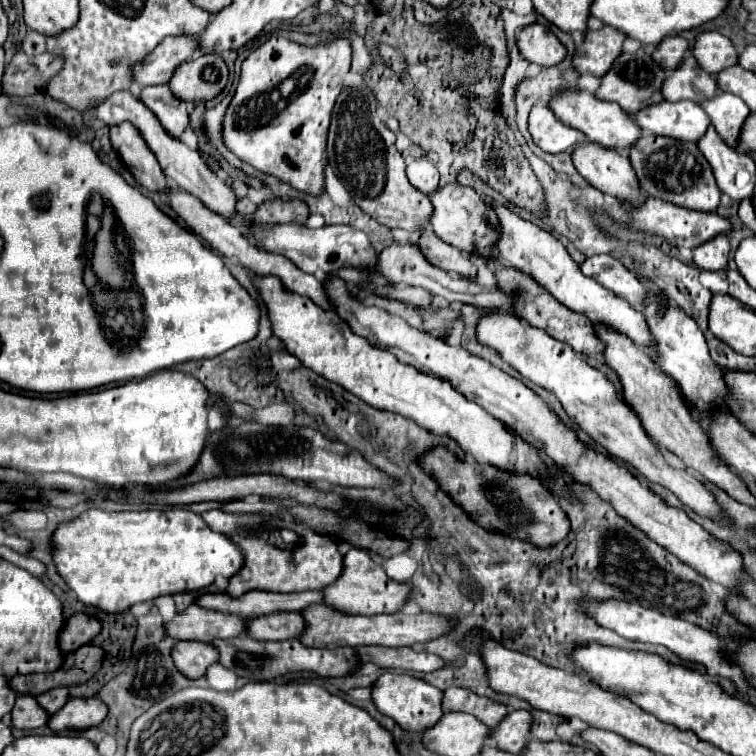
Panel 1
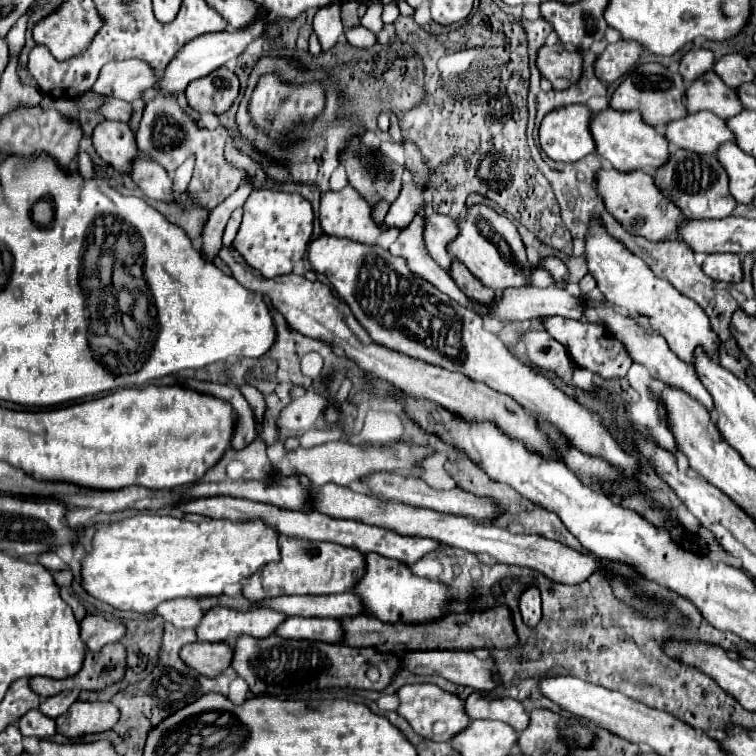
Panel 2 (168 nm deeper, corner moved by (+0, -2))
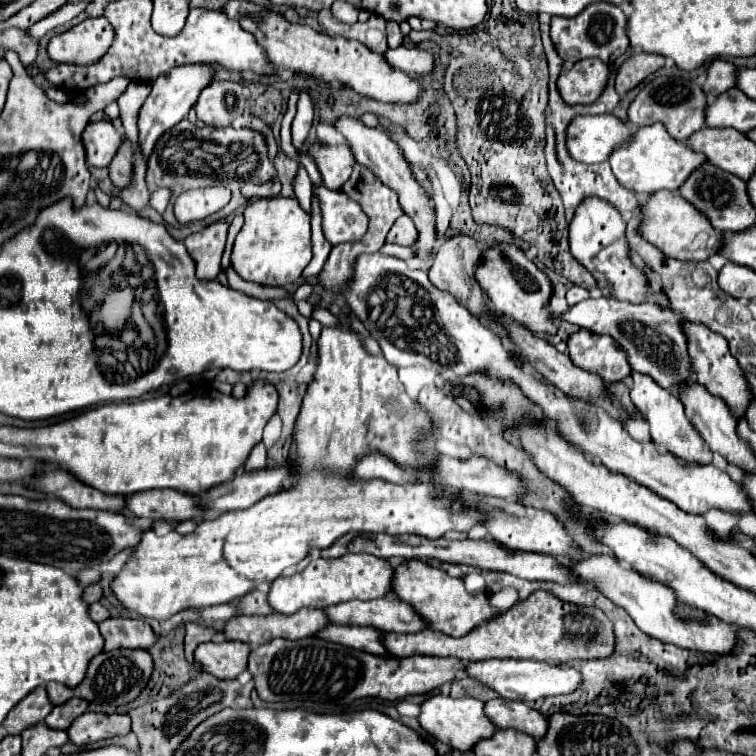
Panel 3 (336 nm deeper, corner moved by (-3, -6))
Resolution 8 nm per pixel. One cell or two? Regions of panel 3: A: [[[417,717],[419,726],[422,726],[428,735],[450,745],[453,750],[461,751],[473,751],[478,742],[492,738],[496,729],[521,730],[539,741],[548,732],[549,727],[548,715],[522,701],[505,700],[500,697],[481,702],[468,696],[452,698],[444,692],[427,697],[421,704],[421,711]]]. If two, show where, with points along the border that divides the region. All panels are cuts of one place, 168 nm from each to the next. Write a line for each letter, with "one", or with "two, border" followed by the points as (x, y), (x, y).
A: two, border (485, 702), (484, 713), (497, 728)

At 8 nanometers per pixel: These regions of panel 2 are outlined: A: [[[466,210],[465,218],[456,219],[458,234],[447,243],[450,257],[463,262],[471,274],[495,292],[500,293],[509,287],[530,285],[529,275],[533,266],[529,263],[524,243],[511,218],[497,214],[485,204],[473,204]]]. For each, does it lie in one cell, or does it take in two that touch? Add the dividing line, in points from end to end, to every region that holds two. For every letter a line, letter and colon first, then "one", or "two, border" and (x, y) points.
A: one

